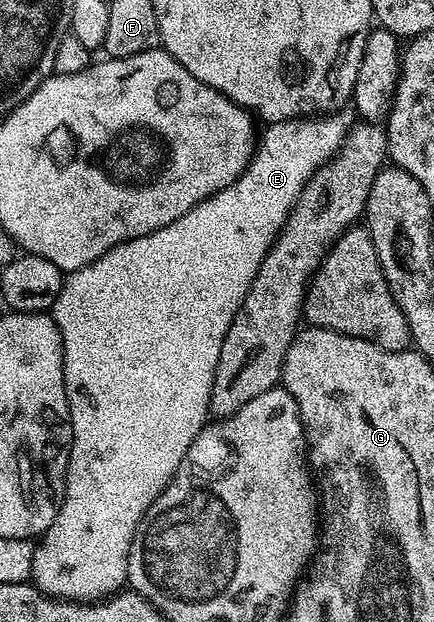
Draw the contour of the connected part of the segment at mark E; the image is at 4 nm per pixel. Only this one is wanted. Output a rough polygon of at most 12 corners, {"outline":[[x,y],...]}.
{"outline":[[353,124],[266,129],[49,310],[73,426],[30,579],[127,584],[221,342]]}

